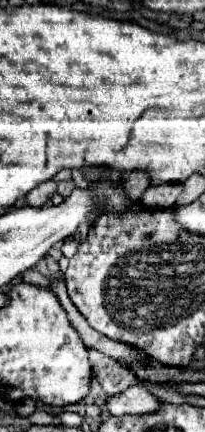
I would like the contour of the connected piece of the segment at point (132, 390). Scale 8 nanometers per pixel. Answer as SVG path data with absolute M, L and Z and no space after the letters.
M133 385L121 395L111 395L105 399L105 409L109 415L145 415L153 413L159 407L159 401L145 387Z

